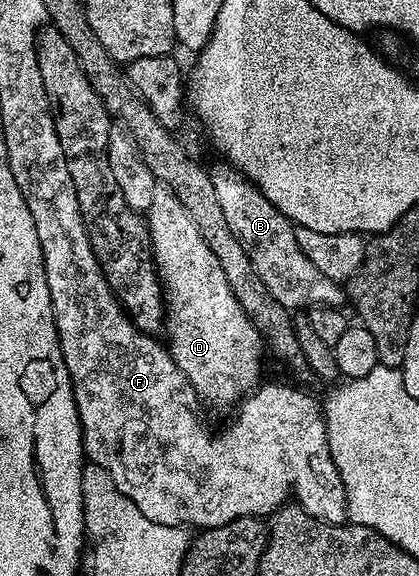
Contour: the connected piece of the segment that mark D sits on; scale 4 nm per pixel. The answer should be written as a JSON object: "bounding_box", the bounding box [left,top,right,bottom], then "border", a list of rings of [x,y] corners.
{"bounding_box":[147,183,267,406],"border":[[[159,183],[155,187],[147,220],[149,238],[153,244],[153,262],[165,294],[163,333],[169,336],[169,353],[178,371],[192,383],[193,392],[202,402],[236,406],[262,384],[261,356],[266,356],[267,349],[261,340],[261,332],[251,323],[243,307],[239,307],[239,299],[235,299],[231,283],[227,283],[227,275],[223,275],[223,267],[219,267],[219,259],[215,259],[203,235],[199,235],[199,227],[195,227],[191,215],[187,215],[187,207],[183,207],[177,196],[163,184]]]}

